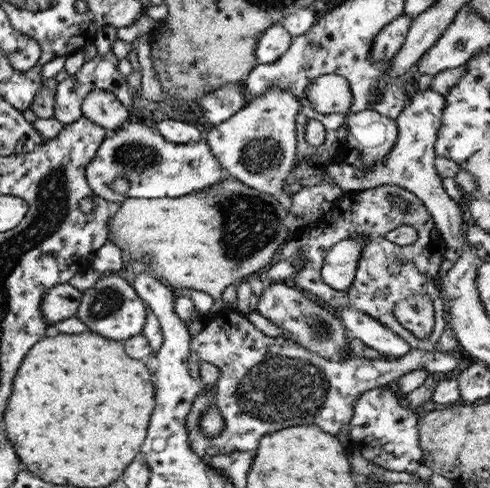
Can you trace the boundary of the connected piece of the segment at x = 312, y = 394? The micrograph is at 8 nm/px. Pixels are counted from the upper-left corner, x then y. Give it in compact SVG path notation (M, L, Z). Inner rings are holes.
M228 306L213 316L209 312L201 320L203 330L191 337L189 373L197 380L201 375L199 363L203 361L215 365L220 373L211 390L203 388L195 396L185 419L189 447L203 461L237 450L255 450L263 435L299 424L315 424L325 433L335 436L350 423L357 399L367 390L383 388L417 368L425 368L428 373L445 373L459 365L459 349L435 353L412 349L394 359L348 356L339 362L329 361L283 337L267 337L254 327L247 316ZM209 407L217 407L225 421L217 436L205 436L199 426Z

